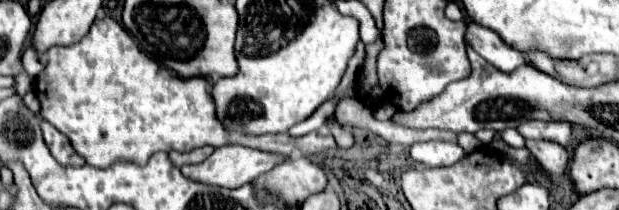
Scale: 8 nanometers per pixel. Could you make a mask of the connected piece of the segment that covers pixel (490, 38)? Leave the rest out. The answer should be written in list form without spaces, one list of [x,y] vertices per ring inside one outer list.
[[[468,24],[466,30],[466,42],[472,44],[472,48],[486,58],[490,64],[494,64],[502,72],[512,72],[526,64],[526,58],[522,52],[510,48],[494,30],[482,28],[480,24]]]

